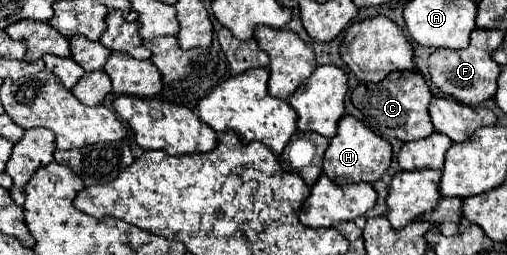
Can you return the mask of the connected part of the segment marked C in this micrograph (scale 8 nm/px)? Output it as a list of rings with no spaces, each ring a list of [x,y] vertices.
[[[392,72],[378,84],[360,82],[350,96],[352,104],[364,114],[364,122],[370,130],[384,138],[398,138],[402,142],[422,140],[434,134],[434,126],[428,116],[432,90],[420,72]]]

